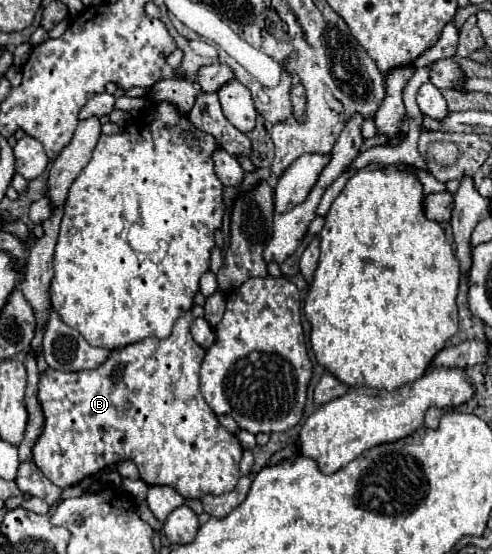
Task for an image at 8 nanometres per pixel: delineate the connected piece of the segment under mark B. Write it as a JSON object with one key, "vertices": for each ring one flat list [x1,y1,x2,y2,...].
{"vertices":[[182,316,168,338,146,338,142,342,128,344,122,350,110,350,106,362,94,370,60,372,48,368,40,374,38,384,38,400,42,404,46,424,34,446,34,464,60,488,74,486,108,466,132,460,146,484,170,486,184,498,204,498,206,494,224,494,234,490,240,478,238,462,244,450,238,438,218,424,216,414,206,406,200,394,198,372,202,358,204,350,194,342,188,318]]}

